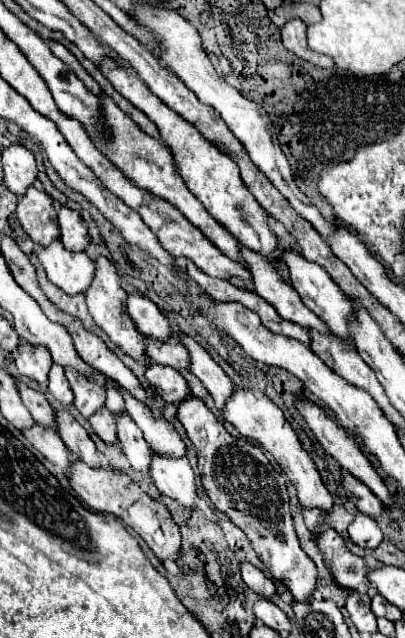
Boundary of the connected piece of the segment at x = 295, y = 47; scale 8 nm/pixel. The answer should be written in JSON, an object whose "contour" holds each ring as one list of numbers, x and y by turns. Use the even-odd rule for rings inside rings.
{"contour":[[302,20,286,22,280,32,282,32,282,42,290,52,294,52,296,56,300,56,306,62,312,62,314,66,334,68,332,58,328,58,324,54,316,54,308,48,308,44,306,44,306,24]]}

